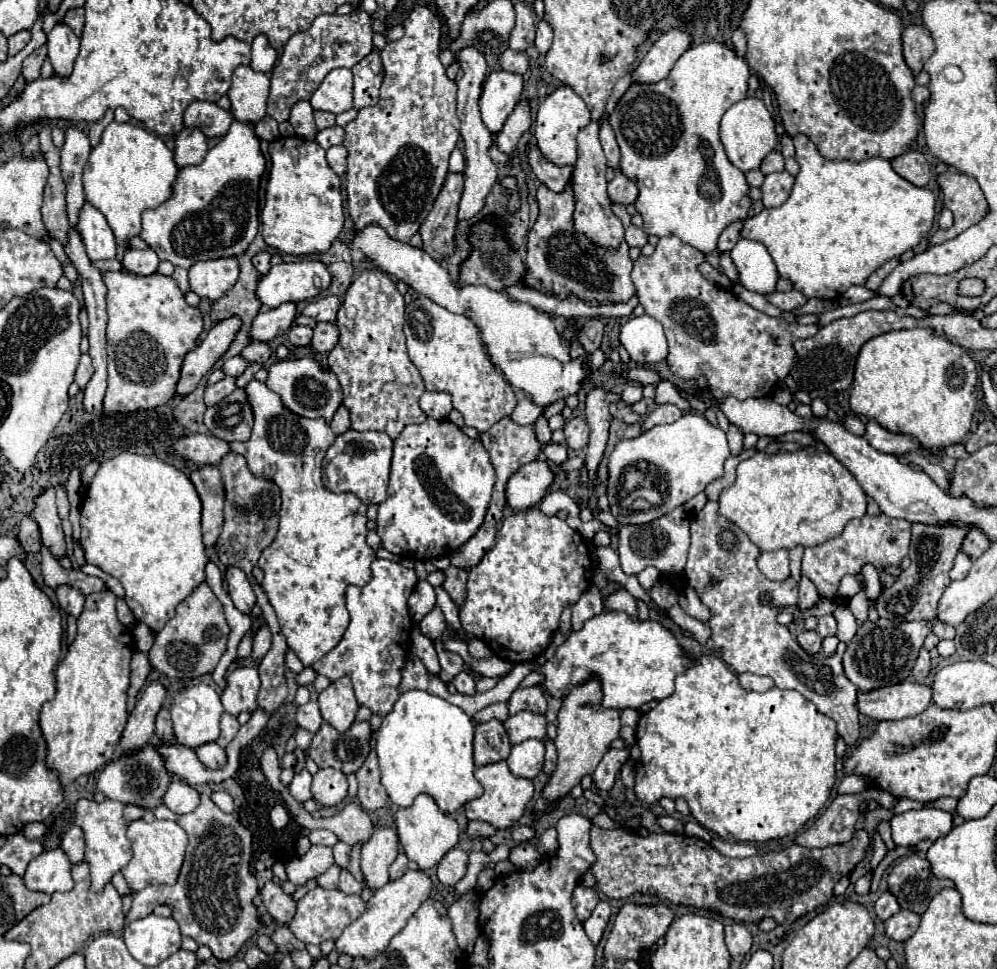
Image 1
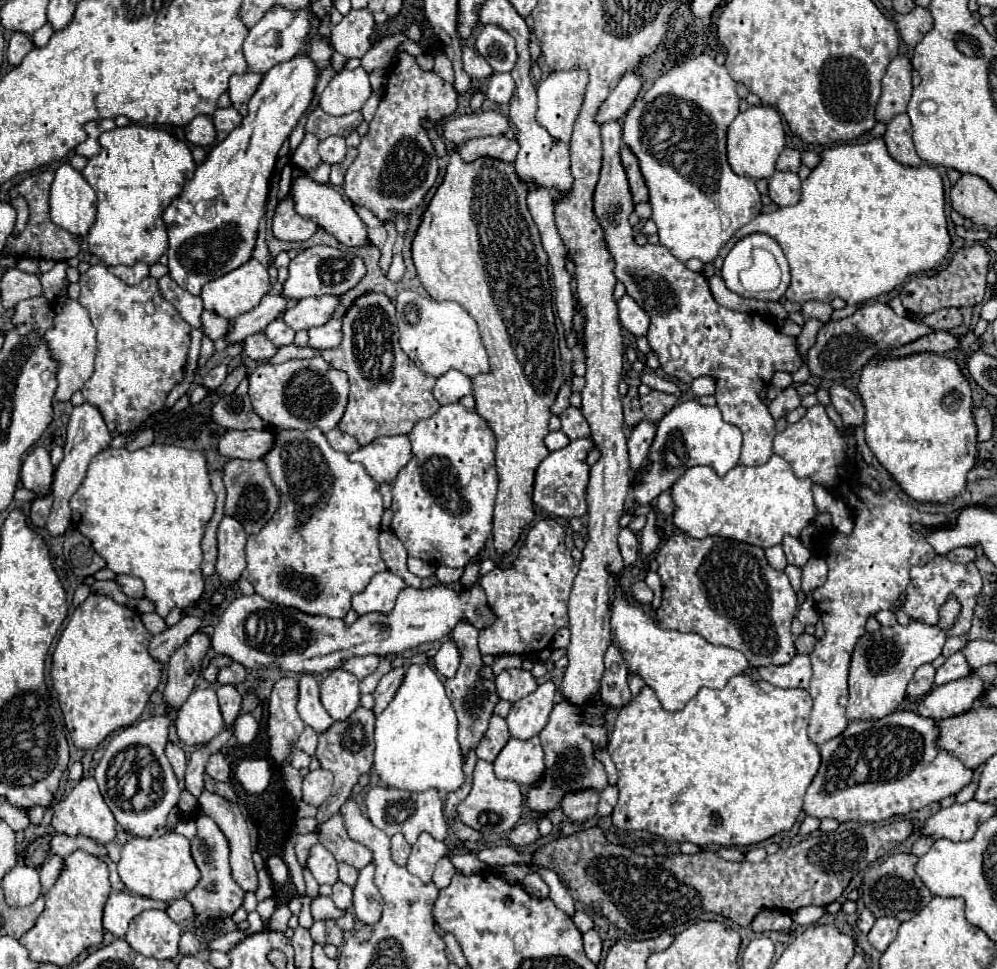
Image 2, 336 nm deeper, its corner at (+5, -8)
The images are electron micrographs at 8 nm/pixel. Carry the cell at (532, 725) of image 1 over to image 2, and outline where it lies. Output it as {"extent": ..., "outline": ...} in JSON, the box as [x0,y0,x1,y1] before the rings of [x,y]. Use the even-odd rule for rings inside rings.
{"extent":[506,682,556,740],"outline":[[[544,682],[538,686],[536,692],[512,704],[506,716],[510,736],[520,740],[536,736],[548,722],[550,710],[554,708],[554,694],[556,686],[552,682]]]}

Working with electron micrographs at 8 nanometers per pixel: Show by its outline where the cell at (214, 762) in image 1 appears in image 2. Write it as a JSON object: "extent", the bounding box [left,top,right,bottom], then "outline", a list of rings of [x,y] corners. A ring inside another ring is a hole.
{"extent":[206,752,230,782],"outline":[[[216,752],[216,754],[212,754],[208,758],[208,762],[206,762],[206,774],[210,774],[214,780],[220,780],[220,782],[228,780],[228,776],[230,776],[230,764],[226,762],[226,758],[220,752]]]}

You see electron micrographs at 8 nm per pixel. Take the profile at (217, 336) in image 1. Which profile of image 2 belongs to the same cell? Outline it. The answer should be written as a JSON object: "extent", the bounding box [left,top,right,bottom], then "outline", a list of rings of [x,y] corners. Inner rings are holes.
{"extent":[224,294,286,344],"outline":[[[266,294],[254,310],[250,310],[246,314],[240,314],[238,318],[234,318],[230,322],[230,330],[224,336],[226,344],[240,344],[248,336],[264,332],[266,326],[274,318],[278,318],[284,310],[286,310],[286,298],[276,296],[276,294]]]}

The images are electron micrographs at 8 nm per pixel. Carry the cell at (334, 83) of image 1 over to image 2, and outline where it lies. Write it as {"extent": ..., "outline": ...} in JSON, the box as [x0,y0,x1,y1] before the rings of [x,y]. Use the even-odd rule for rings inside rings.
{"extent":[320,68,372,116],"outline":[[[364,68],[338,72],[320,96],[320,108],[330,116],[344,116],[364,106],[372,94],[368,72]]]}

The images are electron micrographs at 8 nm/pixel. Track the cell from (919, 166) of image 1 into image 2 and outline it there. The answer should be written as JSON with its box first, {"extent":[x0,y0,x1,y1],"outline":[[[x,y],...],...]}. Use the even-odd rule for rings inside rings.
{"extent":[884,112,922,168],"outline":[[[906,112],[892,118],[892,122],[886,128],[884,142],[888,146],[890,156],[896,162],[900,162],[902,166],[918,168],[922,164],[922,160],[916,154],[914,144],[912,144],[912,126],[910,126],[910,118]]]}

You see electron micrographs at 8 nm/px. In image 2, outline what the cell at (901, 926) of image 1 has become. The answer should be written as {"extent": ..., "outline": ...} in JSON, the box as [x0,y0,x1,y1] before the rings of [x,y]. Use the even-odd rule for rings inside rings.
{"extent":[868,916,900,952],"outline":[[[890,916],[878,918],[876,924],[872,926],[872,930],[868,932],[868,942],[870,942],[876,950],[884,952],[884,950],[894,942],[896,932],[898,932],[898,926],[900,926],[900,922],[898,922],[896,918],[890,918]]]}

